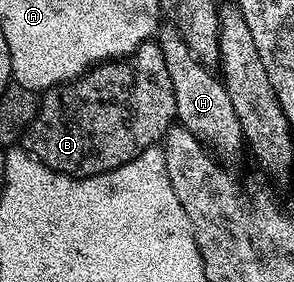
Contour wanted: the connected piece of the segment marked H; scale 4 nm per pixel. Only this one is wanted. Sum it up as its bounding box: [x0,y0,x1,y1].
[158,24,246,155]

